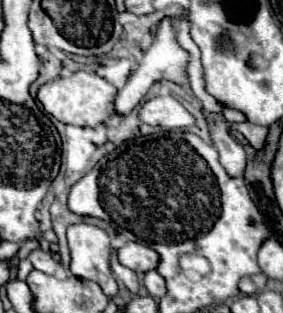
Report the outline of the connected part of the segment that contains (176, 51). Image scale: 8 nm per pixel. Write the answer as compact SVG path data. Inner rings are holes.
M172 17L160 19L158 27L156 27L154 33L152 33L152 43L150 43L150 47L144 51L144 57L142 57L138 69L128 77L126 85L124 85L122 89L118 89L118 93L116 93L116 101L114 101L114 103L116 103L116 111L118 111L120 115L130 113L130 111L142 101L142 97L146 95L146 91L152 87L154 81L168 79L168 81L172 81L172 83L184 87L184 89L190 89L190 79L188 79L190 53L178 45L178 33L176 33L176 27L174 27L174 25L176 25L176 21L174 21Z

